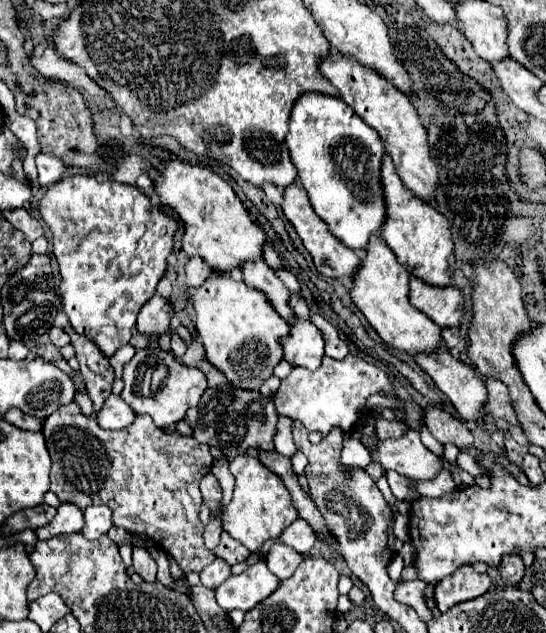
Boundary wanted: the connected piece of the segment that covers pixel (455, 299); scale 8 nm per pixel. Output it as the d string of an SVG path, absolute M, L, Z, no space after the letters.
M411 276L411 304L427 314L435 324L443 326L459 326L463 318L463 296L457 288L425 288L425 284L417 284Z

